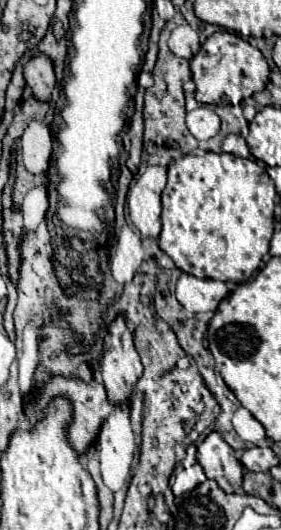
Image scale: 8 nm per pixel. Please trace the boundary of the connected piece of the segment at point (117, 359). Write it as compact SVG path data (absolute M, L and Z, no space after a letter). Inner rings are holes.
M123 314L107 326L107 336L103 338L101 374L111 404L123 402L123 398L129 400L137 378L143 374L143 366L133 344L133 334L127 328Z

